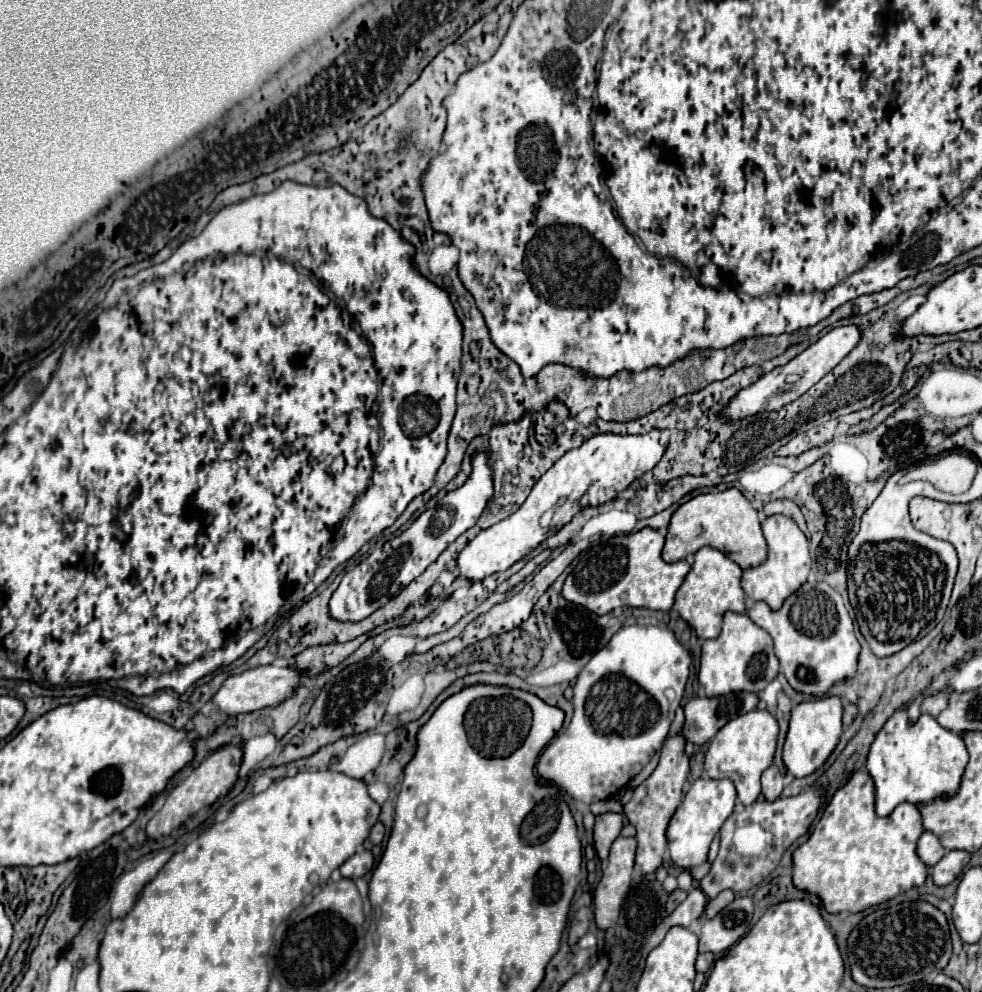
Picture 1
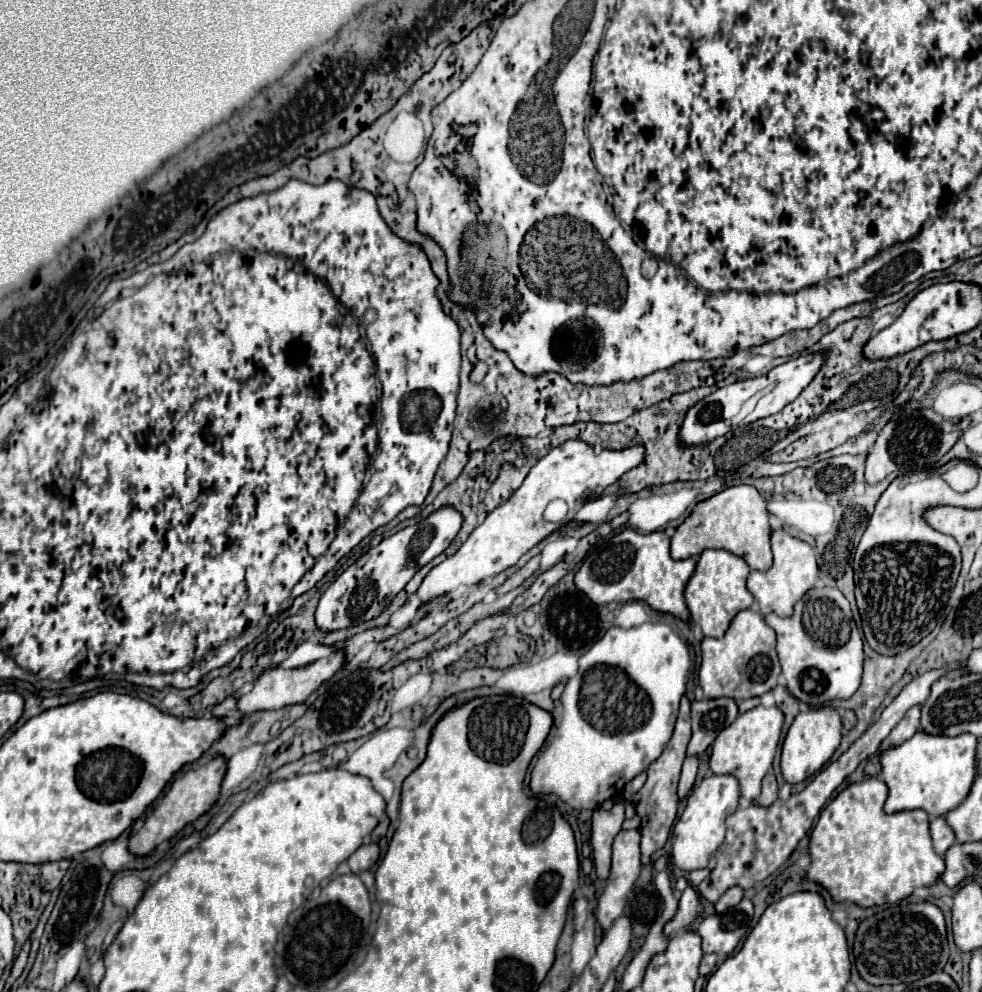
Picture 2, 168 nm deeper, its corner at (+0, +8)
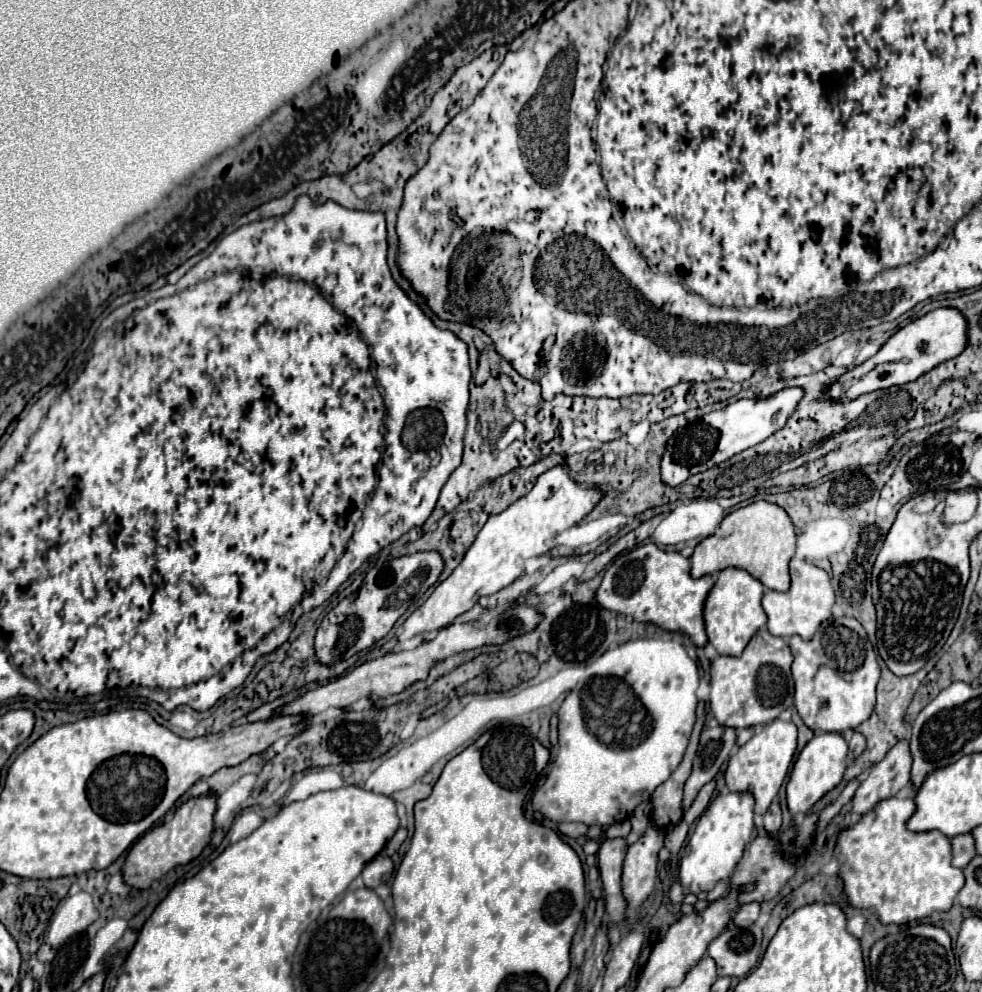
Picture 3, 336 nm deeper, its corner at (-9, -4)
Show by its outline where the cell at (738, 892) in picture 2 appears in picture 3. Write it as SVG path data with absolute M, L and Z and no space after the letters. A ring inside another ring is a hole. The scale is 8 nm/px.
M750 902L750 904L744 904L744 906L738 910L738 914L734 916L732 922L734 922L736 926L740 926L740 928L748 928L748 926L752 926L752 924L756 922L758 914L760 914L760 904L758 904L758 902Z

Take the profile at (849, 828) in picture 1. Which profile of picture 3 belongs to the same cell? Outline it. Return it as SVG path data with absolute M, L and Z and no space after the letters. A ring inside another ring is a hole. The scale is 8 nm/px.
M912 796L888 798L876 804L864 818L860 818L852 828L842 830L836 842L834 856L842 864L840 878L844 880L844 890L848 900L856 908L874 908L882 924L908 924L914 920L928 918L932 912L946 912L952 908L956 894L964 886L964 874L960 868L952 866L952 844L940 832L908 832L906 822L916 812L916 802Z

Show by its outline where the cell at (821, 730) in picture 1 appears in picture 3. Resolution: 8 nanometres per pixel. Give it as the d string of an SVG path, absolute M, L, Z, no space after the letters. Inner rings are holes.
M824 732L814 736L806 748L800 752L798 760L794 762L788 786L786 786L786 800L788 800L788 810L790 814L806 814L812 810L812 806L822 800L832 788L836 788L842 782L844 770L846 770L846 752L848 744L840 734L834 732Z

